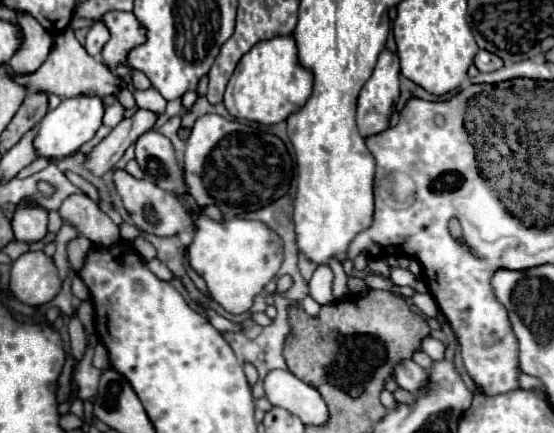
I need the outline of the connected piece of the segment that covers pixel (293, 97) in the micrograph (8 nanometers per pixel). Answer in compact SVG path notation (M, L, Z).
M292 35L258 41L236 65L224 93L224 105L238 119L274 125L306 103L312 93L312 79L312 71L298 63L298 49Z

